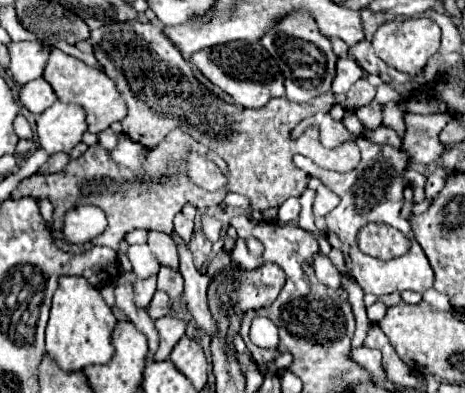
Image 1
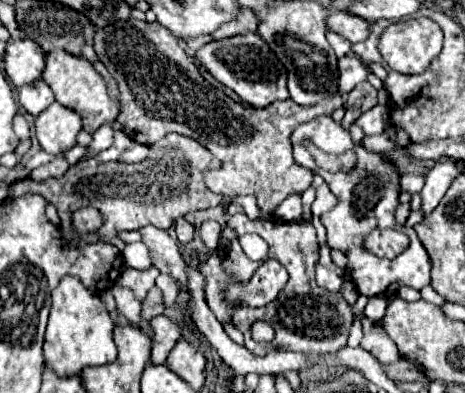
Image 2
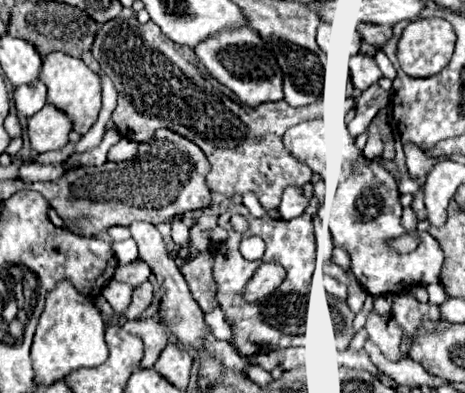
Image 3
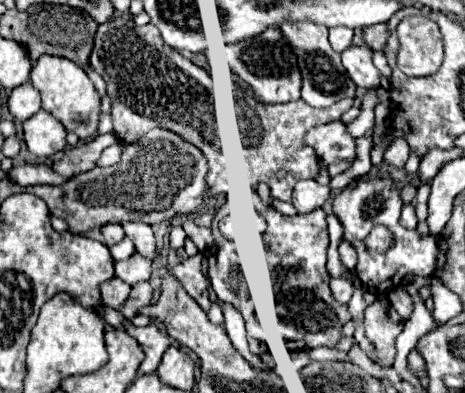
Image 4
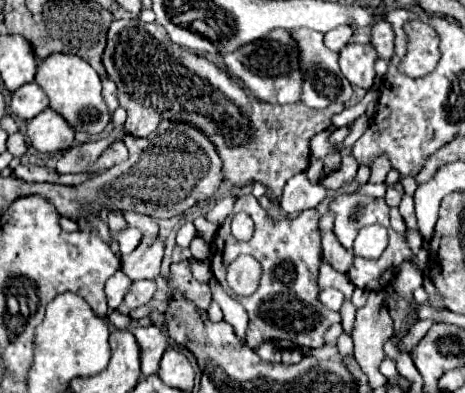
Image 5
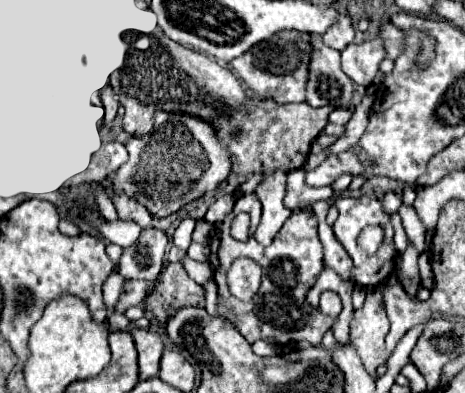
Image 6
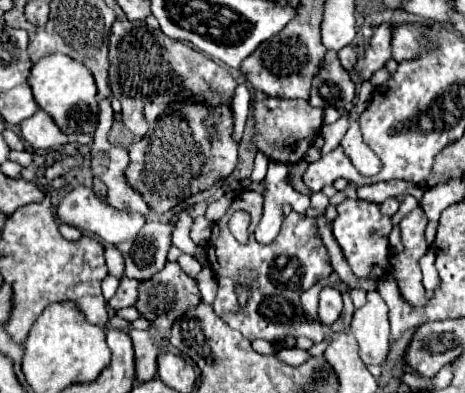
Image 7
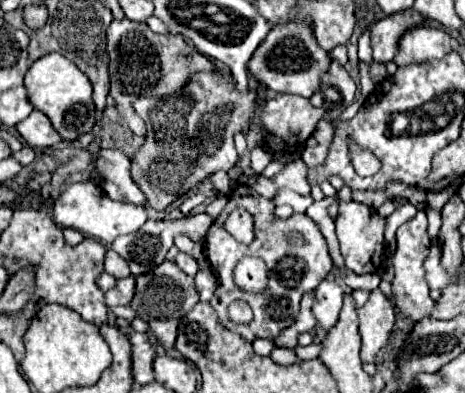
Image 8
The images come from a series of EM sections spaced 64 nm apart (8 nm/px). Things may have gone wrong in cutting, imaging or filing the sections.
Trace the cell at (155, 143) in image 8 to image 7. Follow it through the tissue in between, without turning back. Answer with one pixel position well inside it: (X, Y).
(190, 147)

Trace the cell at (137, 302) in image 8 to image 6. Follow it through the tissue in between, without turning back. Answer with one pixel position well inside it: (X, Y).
(176, 289)

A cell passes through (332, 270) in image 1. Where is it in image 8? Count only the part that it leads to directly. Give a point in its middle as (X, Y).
(329, 297)

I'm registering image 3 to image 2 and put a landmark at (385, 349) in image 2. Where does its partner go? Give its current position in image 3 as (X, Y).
(393, 349)

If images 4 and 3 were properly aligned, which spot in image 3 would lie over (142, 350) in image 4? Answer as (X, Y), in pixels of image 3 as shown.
(138, 349)

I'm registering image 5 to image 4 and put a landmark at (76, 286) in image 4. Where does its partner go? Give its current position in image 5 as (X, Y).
(83, 284)

